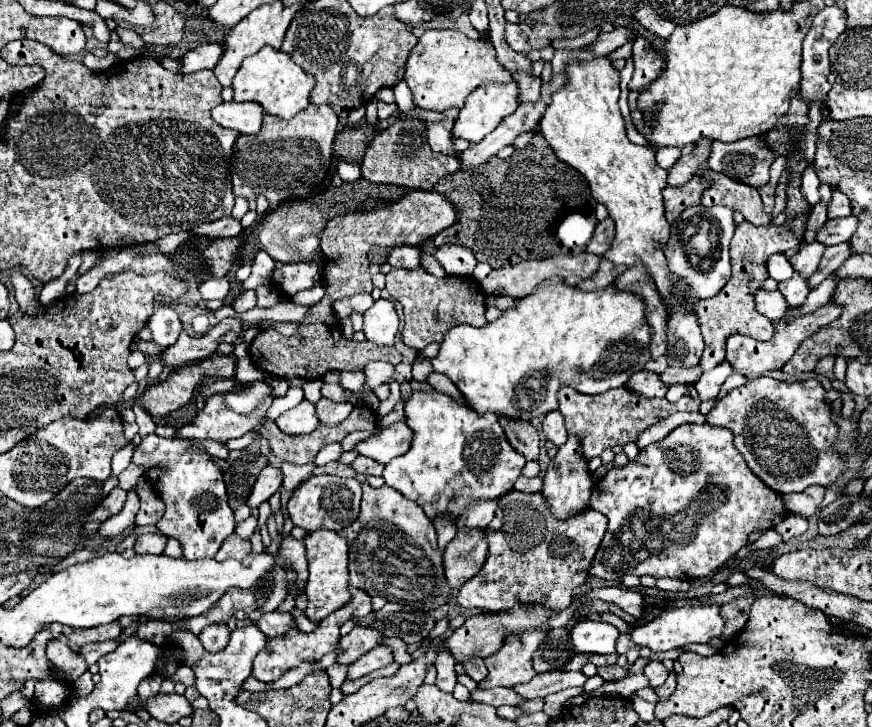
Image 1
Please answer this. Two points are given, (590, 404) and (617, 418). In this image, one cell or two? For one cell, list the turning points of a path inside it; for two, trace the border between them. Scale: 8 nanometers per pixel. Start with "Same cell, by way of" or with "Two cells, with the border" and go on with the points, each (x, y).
Same cell, by way of (604, 412)

